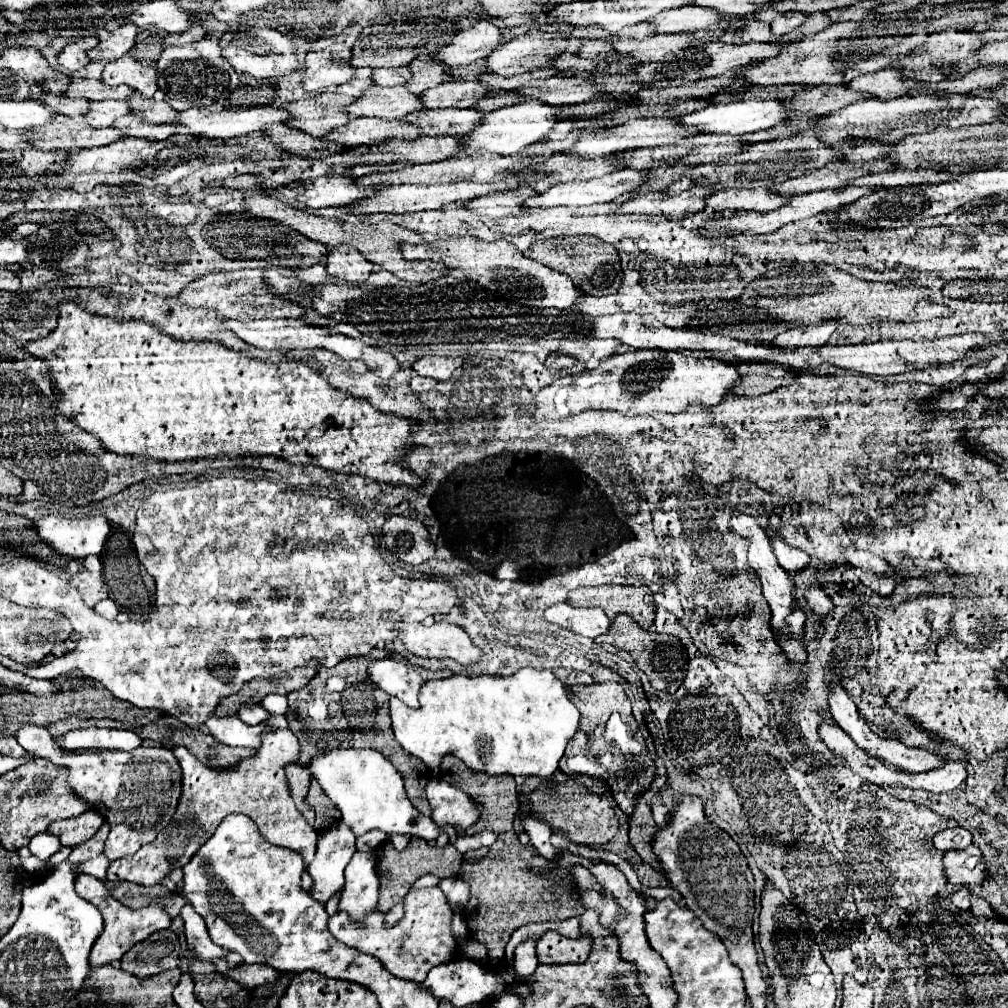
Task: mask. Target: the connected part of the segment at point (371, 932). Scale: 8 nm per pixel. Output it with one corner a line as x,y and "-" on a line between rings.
410,888
402,904
404,904
404,916
394,926
386,926
384,924
386,914
378,910
366,914
358,922
354,922
348,914
338,910
336,914
330,916
328,928
330,934
336,940
344,942
346,946
376,956
390,974
414,982
424,982
430,968
450,962
454,958
456,942
450,932
452,908
440,888

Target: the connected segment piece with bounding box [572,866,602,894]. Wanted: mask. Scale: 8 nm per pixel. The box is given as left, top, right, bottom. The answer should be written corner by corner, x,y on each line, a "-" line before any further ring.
574,866
572,874
574,874
574,878
582,890
598,890
602,894
602,886
598,886
598,882
594,882
594,876
588,872
588,868

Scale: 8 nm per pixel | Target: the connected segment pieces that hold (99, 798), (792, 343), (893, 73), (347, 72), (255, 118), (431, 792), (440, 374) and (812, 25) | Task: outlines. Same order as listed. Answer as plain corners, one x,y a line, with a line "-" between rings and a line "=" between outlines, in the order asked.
20,726
16,734
18,744
40,758
48,758
56,766
70,768
68,784
70,788
88,800
90,808
98,810
110,824
110,836
106,840
104,854
110,860
118,860
134,854
142,844
148,844
156,834
172,820
180,792
182,792
182,772
174,754
164,748
140,746
130,752
102,750
102,752
64,752
46,728
40,726
=
838,320
818,322
818,326
798,326
786,330
774,338
774,346
780,348
802,348
802,346
822,346
830,340
830,336
838,330
=
884,68
874,74
862,74
862,76
854,78
848,86
854,90
860,90
860,92
870,92
876,98
888,100
888,98
898,98
904,94
910,94
914,88
914,80
906,78
906,74
902,74
902,70
=
330,48
308,52
304,62
304,88
308,92
334,92
340,84
346,84
354,78
356,68
348,62
350,48
340,50
338,54
=
276,104
254,108
240,106
222,112
212,112
208,108
190,108
180,112
178,124
194,136
234,138
264,130
270,124
286,124
286,110
=
432,778
426,784
426,796
432,806
432,820
438,826
452,824
452,826
468,828
480,816
474,802
470,800
470,796
466,792
462,792
460,788
450,786
444,780
=
422,356
418,358
412,368
420,374
420,376
430,376
434,380
448,380
452,376
452,372
464,364
462,356
456,358
444,358
444,356
=
814,12
814,14
808,16
808,20
806,20
800,28
784,34
784,36
778,38
776,42
796,42
796,40
802,40
802,36
812,36
812,34
828,28
830,24
832,24
832,22
830,22
830,18
828,18
824,12

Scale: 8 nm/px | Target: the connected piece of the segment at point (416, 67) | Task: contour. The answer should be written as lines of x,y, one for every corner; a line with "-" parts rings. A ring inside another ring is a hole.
418,56
412,64
410,64
410,70
412,70
412,80
410,80
410,86
408,90
414,92
414,94
422,94
426,92
428,88
434,88
436,84
444,84
450,78
450,66
442,66
442,62
434,62
432,56
424,58
424,56

